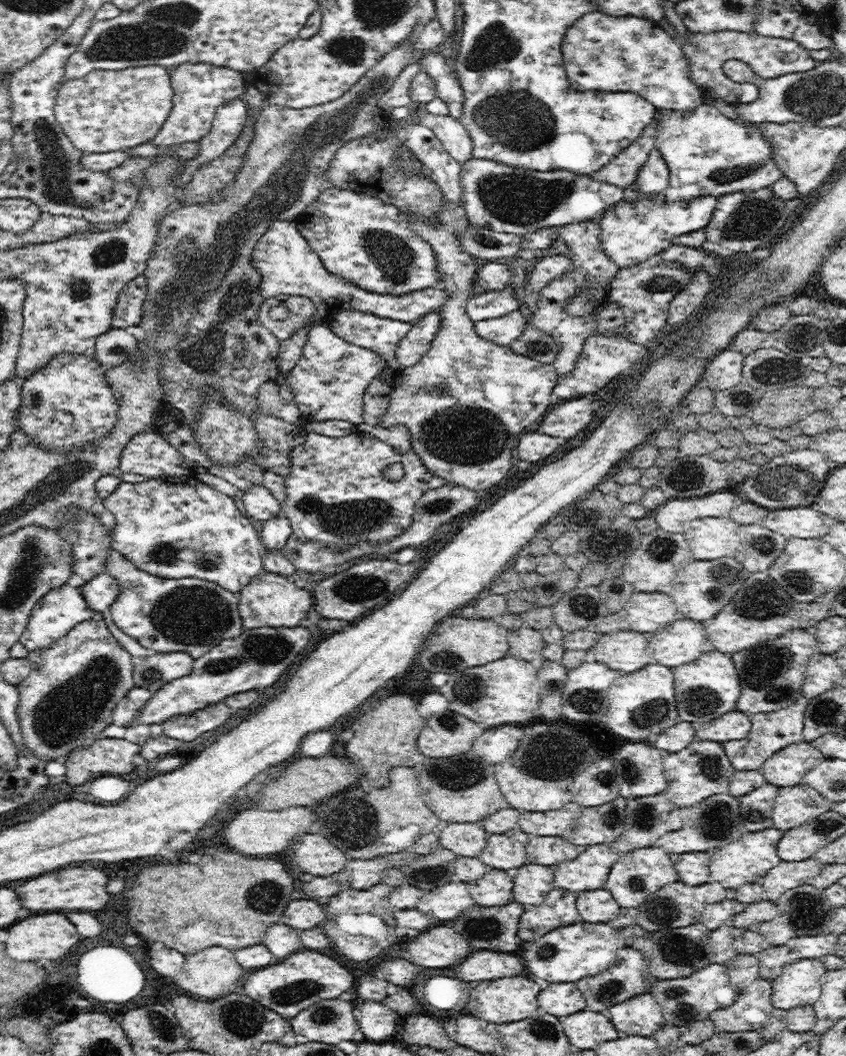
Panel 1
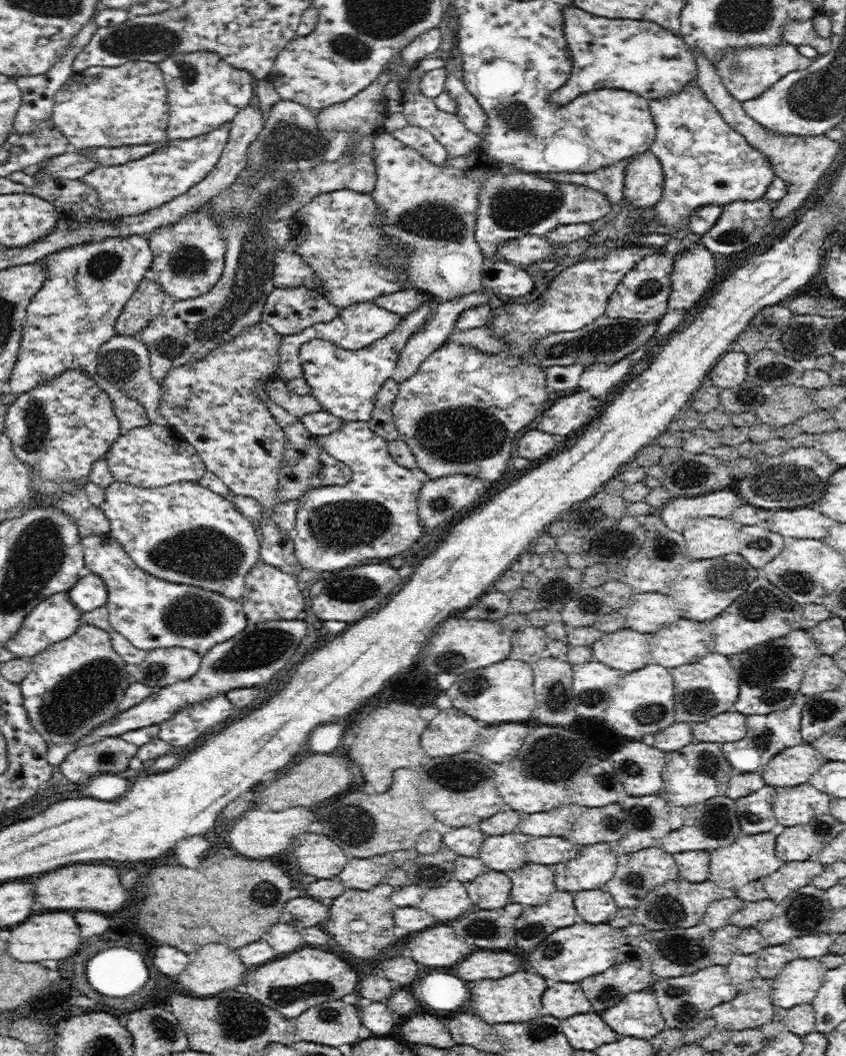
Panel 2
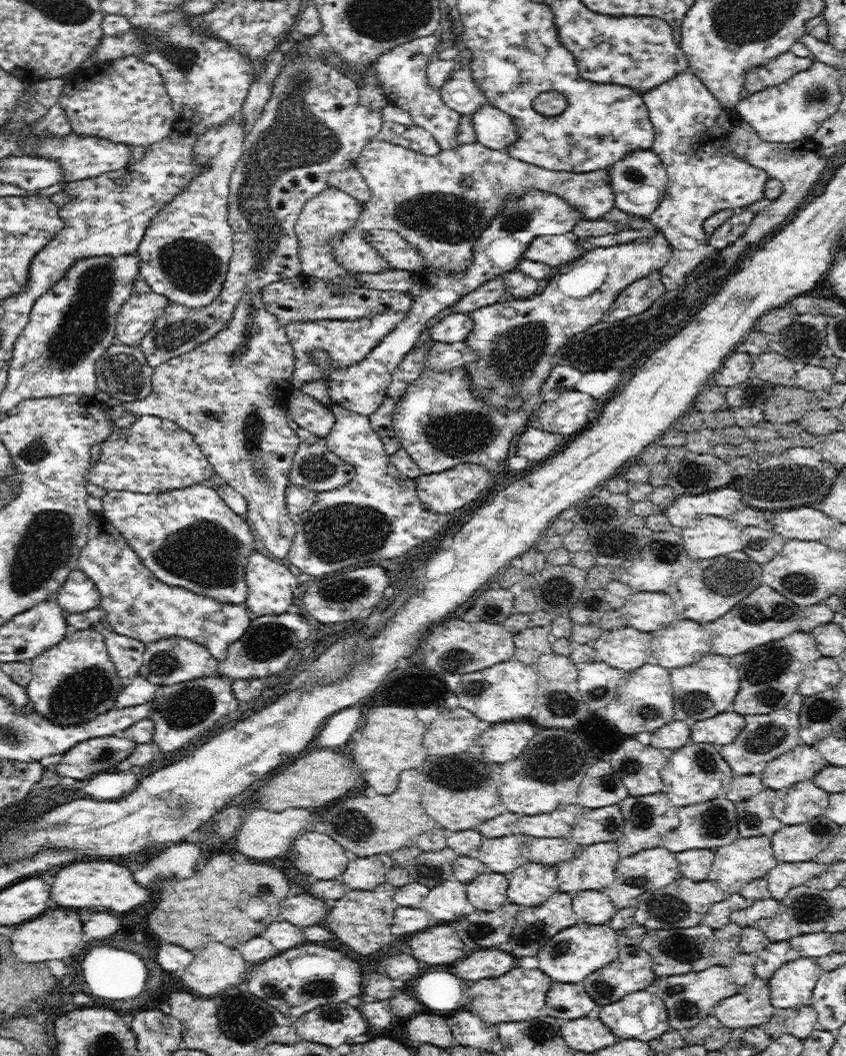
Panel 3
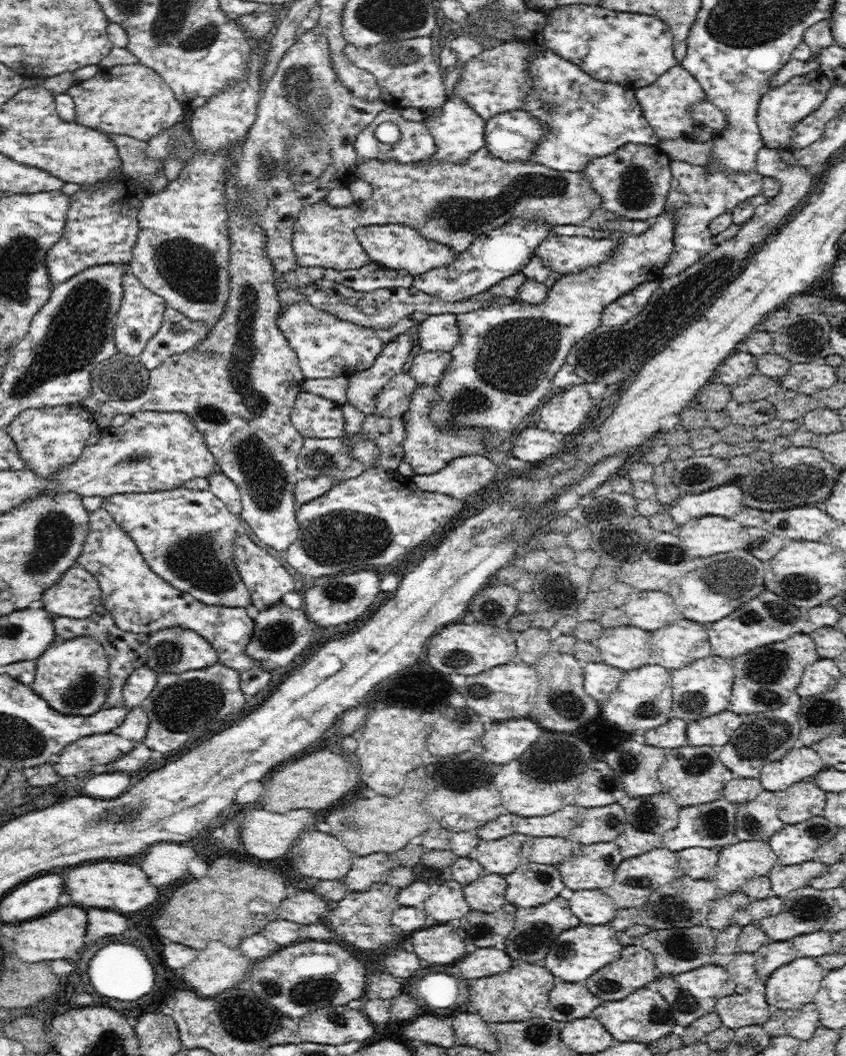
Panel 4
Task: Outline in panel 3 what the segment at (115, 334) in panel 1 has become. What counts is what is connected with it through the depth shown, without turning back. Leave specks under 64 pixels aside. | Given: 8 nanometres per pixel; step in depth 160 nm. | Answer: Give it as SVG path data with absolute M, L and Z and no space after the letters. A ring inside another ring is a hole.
M114 342L108 346L102 358L95 364L97 388L105 390L115 400L124 402L142 400L150 394L153 372L154 369L147 363L139 346L128 346L121 342Z

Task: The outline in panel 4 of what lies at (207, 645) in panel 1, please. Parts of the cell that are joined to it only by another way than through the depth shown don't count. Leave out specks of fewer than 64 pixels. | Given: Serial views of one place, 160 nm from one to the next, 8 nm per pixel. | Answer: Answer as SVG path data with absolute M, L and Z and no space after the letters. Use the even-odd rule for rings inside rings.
M101 506L90 513L89 526L90 533L86 538L80 556L77 558L77 562L78 565L82 566L87 572L90 572L98 581L101 590L102 606L110 611L119 629L126 632L146 633L149 635L163 628L188 628L200 634L200 636L209 642L212 649L217 652L219 662L226 665L226 667L234 668L238 671L240 669L248 670L248 668L258 665L258 661L250 660L250 657L244 651L250 643L255 624L254 619L250 618L246 613L246 608L230 608L224 605L210 606L196 600L190 593L174 588L168 581L162 579L150 569L150 565L146 563L132 538L124 529L120 528L113 520L111 514Z

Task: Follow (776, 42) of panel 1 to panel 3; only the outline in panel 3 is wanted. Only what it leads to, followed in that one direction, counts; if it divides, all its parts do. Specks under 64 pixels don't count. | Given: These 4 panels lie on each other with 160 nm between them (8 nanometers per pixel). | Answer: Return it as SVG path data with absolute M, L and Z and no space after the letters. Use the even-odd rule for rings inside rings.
M791 51L783 53L762 67L752 68L744 76L744 87L748 95L755 94L764 88L782 84L798 72L803 72L814 63L812 57L800 58Z

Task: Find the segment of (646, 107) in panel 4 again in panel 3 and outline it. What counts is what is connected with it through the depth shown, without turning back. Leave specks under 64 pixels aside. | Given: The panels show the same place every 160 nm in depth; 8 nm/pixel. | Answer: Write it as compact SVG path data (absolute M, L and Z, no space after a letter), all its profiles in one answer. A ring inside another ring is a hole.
M689 71L682 72L657 87L643 94L642 99L649 110L650 120L655 128L655 138L651 149L660 157L660 161L666 168L668 188L664 198L648 217L648 220L656 226L656 229L664 233L672 247L673 253L670 260L664 264L659 272L661 273L661 281L667 290L674 290L685 283L686 276L714 249L708 242L708 234L703 227L706 218L710 218L714 212L720 212L720 210L739 210L764 198L765 186L769 177L762 169L746 163L729 152L723 152L728 132L715 120L724 108L696 75Z

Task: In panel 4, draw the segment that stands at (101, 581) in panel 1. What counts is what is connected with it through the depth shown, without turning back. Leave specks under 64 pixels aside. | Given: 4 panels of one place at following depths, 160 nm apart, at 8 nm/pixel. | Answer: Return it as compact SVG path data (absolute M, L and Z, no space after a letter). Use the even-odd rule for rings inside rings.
M78 564L71 567L54 586L42 593L39 605L53 617L82 620L102 604L101 590L90 572Z

